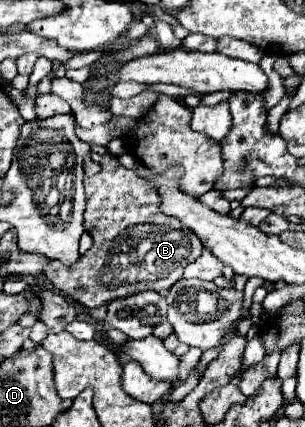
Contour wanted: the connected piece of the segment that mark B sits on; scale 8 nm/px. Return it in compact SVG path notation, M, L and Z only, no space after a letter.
M91 153L90 157L100 163L100 173L84 179L84 227L92 235L94 245L74 267L62 267L62 263L50 261L44 275L60 293L88 309L138 291L168 291L182 279L184 267L202 255L200 239L178 219L162 215L162 211L158 211L158 195L154 195L132 169L122 167L114 155Z

